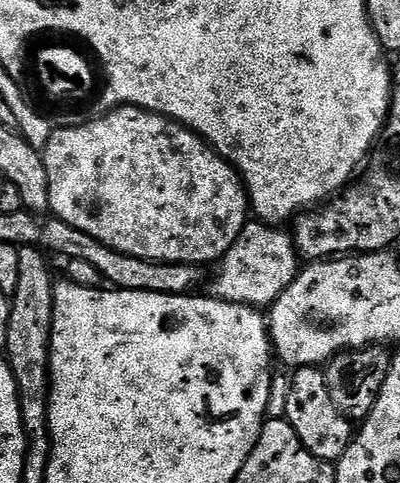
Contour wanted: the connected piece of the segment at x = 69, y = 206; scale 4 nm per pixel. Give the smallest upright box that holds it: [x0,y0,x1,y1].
[41,106,252,266]

